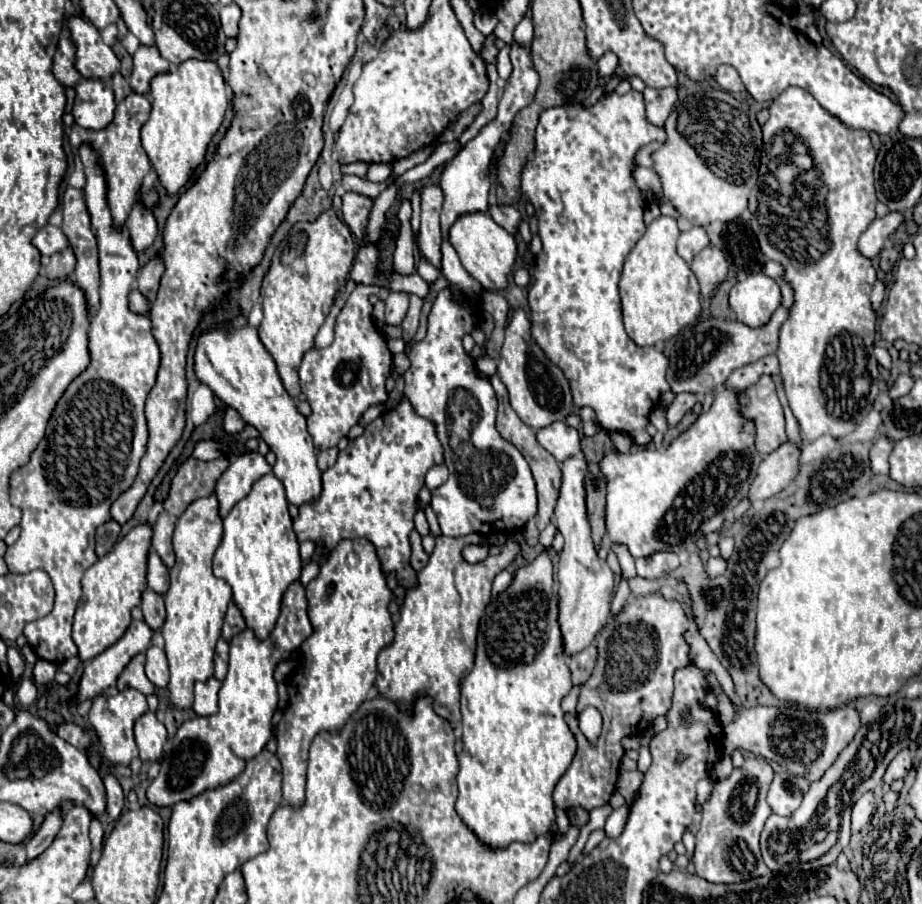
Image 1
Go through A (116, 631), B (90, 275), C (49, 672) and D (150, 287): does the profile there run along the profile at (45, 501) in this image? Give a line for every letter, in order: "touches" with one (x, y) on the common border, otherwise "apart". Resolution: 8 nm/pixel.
A: touches (77, 606)
B: touches (98, 251)
C: touches (47, 660)
D: touches (136, 276)

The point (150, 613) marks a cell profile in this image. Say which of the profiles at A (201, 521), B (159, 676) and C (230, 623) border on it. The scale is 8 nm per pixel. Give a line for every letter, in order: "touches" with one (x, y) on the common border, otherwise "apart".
A: touches (164, 612)
B: apart
C: apart

